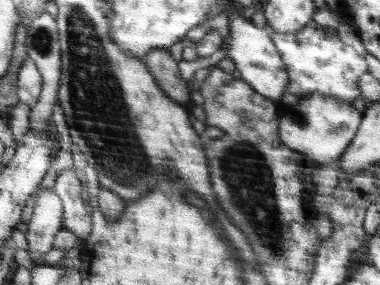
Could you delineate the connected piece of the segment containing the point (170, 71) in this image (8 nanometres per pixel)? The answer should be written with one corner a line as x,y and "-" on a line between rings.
154,49
145,58
149,70
152,72
160,88
182,106
190,106
194,102
195,88
192,80
183,80
179,72
178,62
172,57
169,50

